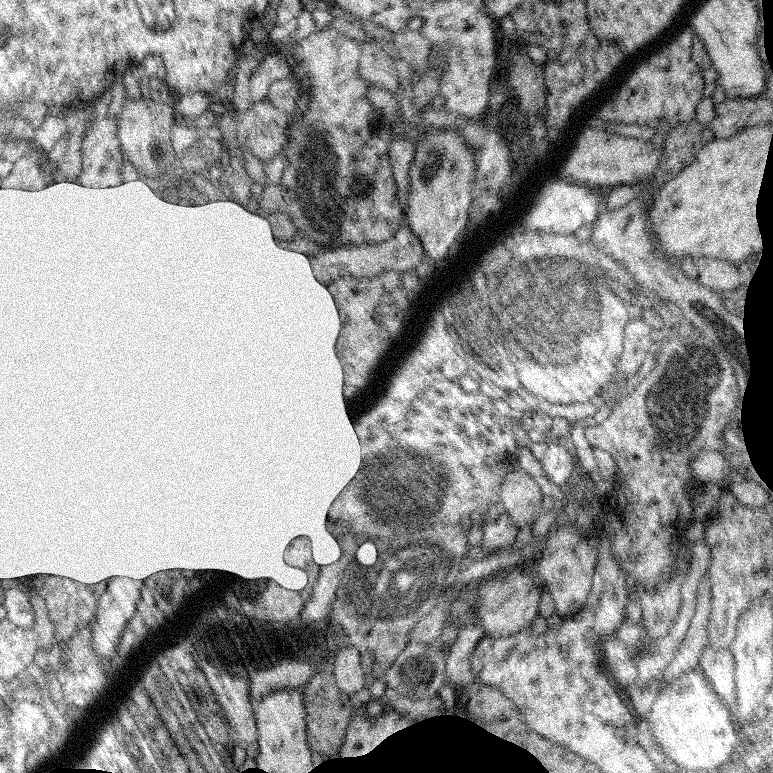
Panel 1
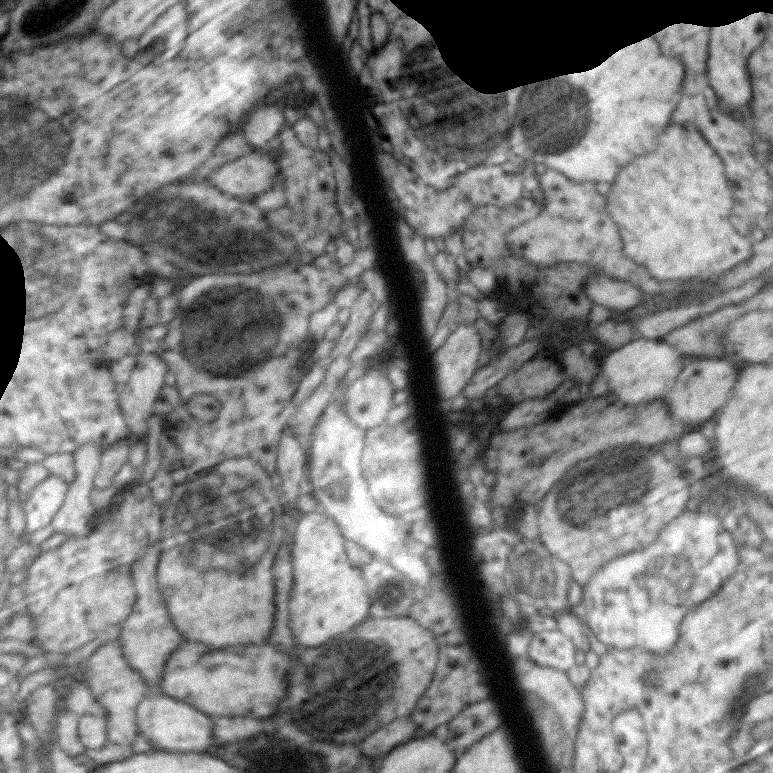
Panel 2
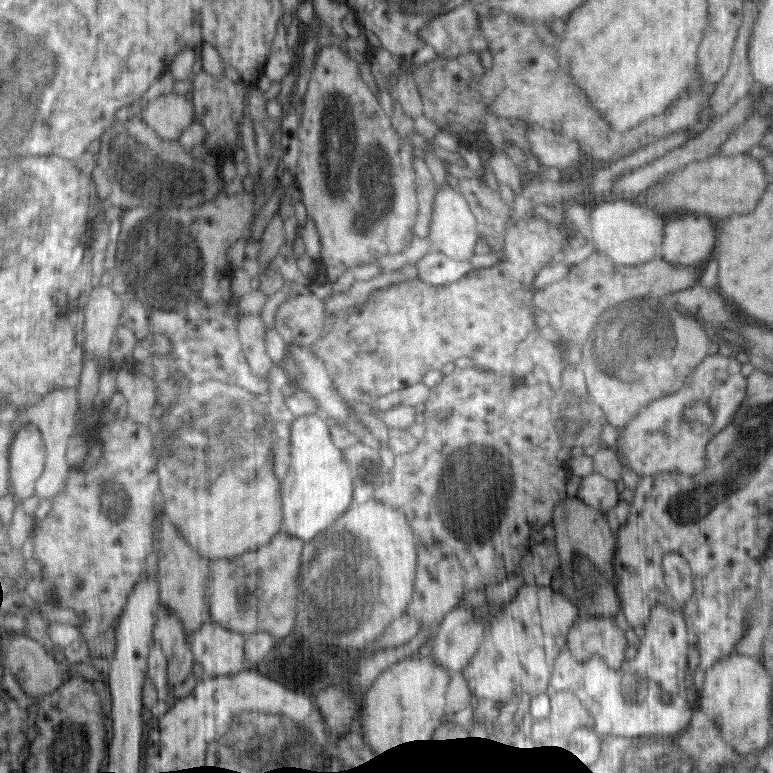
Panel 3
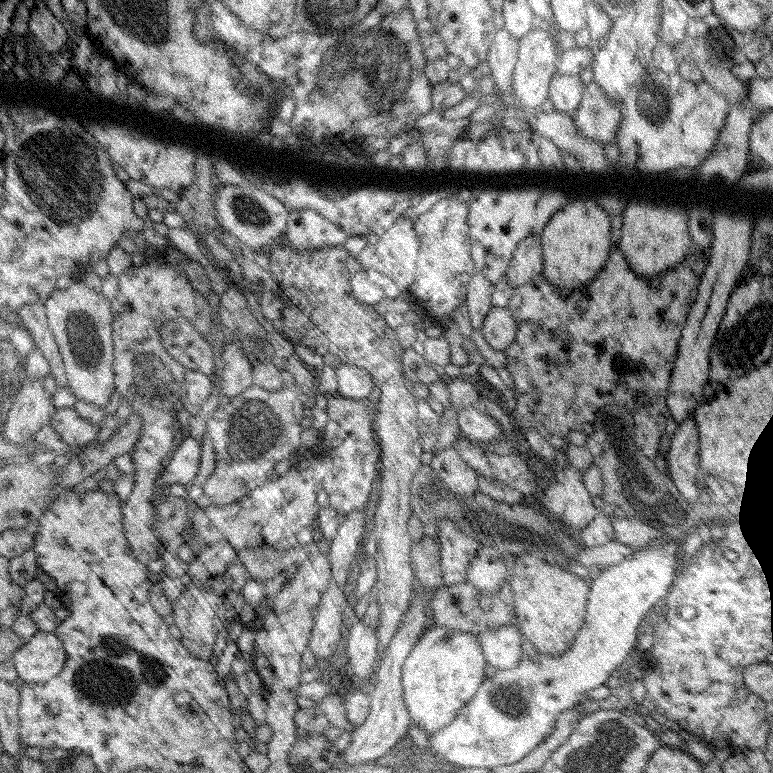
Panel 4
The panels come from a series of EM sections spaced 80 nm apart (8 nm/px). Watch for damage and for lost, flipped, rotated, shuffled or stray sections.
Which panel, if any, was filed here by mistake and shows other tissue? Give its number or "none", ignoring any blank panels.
4

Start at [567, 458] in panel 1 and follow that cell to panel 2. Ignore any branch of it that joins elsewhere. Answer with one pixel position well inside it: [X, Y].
[552, 650]

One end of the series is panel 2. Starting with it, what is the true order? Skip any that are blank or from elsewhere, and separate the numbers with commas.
2, 3, 1

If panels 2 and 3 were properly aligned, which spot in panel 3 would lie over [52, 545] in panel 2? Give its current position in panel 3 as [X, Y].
[54, 510]

